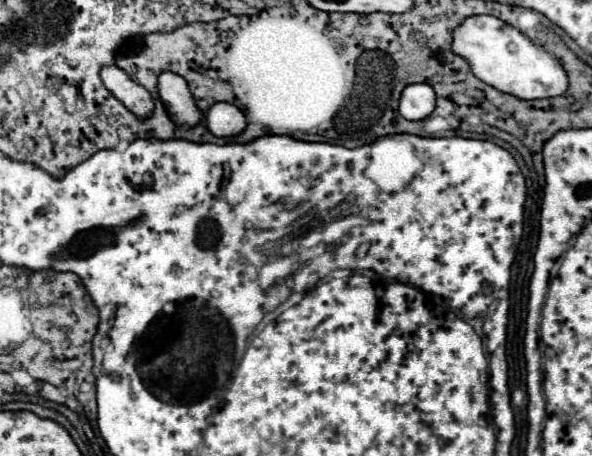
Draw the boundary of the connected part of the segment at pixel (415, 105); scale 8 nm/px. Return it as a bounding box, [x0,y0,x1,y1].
[399,84,435,120]

